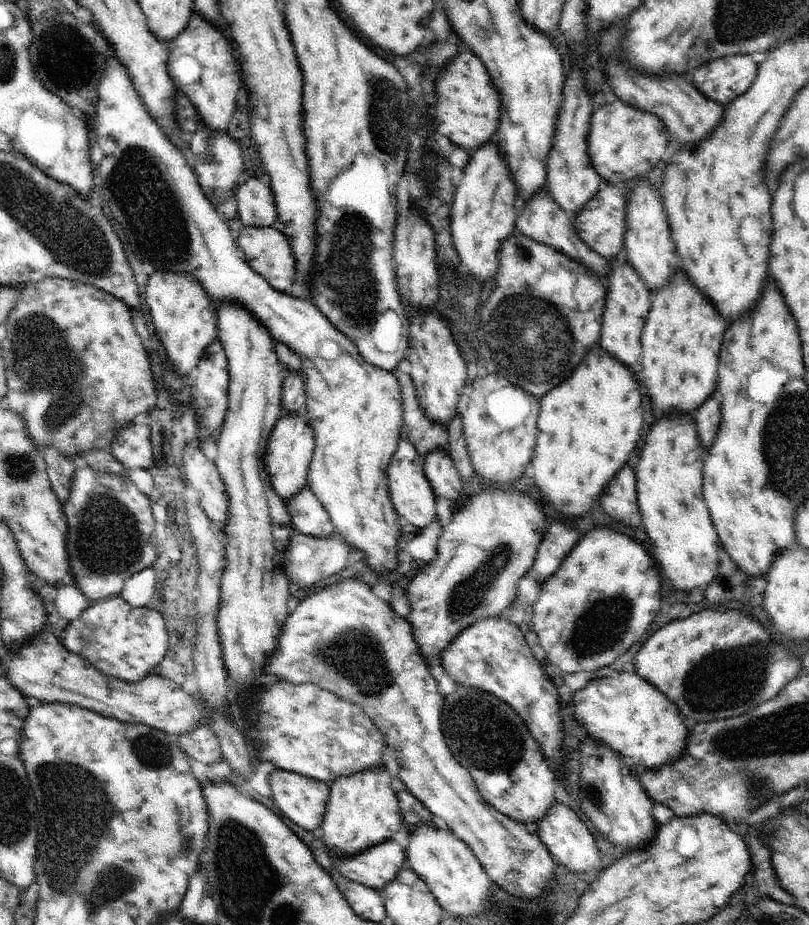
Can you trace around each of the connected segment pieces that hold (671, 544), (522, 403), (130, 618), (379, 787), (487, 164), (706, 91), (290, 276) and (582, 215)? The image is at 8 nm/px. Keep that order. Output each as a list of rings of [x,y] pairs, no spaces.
[[[668,414],[652,424],[636,466],[642,526],[652,540],[656,562],[670,580],[669,588],[689,593],[696,586],[705,592],[718,568],[718,536],[702,498],[704,458],[706,450],[694,418],[690,414]]]
[[[490,372],[471,384],[469,403],[463,414],[463,433],[472,466],[486,483],[498,487],[512,487],[510,482],[520,478],[532,460],[536,446],[536,420],[540,412],[538,400],[512,384],[505,376]]]
[[[118,595],[100,600],[89,606],[76,620],[70,621],[64,629],[62,644],[70,651],[79,654],[108,678],[114,677],[135,683],[153,673],[153,668],[160,664],[169,647],[168,631],[164,617],[156,609],[130,606]]]
[[[381,762],[377,767],[341,776],[332,783],[327,811],[317,832],[328,848],[328,856],[353,855],[390,840],[399,830],[405,830],[399,798],[390,782],[392,776],[386,764]]]
[[[494,142],[482,144],[470,154],[464,168],[462,182],[458,186],[454,206],[452,206],[452,240],[460,254],[460,262],[468,272],[482,282],[493,284],[498,272],[498,251],[500,240],[504,240],[515,230],[517,210],[514,210],[517,186],[513,172]]]
[[[730,55],[699,66],[690,77],[706,98],[726,106],[752,86],[756,68],[751,55]]]
[[[243,227],[235,235],[237,246],[242,248],[242,254],[246,256],[252,270],[258,272],[272,288],[276,288],[284,294],[290,294],[292,292],[290,286],[294,284],[294,274],[296,274],[296,270],[294,270],[296,259],[290,243],[282,231],[274,227]]]
[[[603,184],[599,191],[582,206],[578,214],[572,214],[572,224],[580,240],[583,240],[594,252],[611,259],[624,253],[624,235],[626,232],[626,199],[630,187],[618,188]]]

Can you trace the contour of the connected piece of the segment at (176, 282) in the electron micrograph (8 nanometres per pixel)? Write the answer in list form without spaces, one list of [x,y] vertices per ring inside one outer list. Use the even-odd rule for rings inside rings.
[[[184,271],[153,272],[147,281],[145,296],[156,334],[166,348],[168,360],[179,375],[189,376],[192,368],[197,366],[202,352],[217,339],[216,308],[219,308],[219,304],[214,304],[206,289],[191,272]],[[208,308],[212,308],[212,314]]]

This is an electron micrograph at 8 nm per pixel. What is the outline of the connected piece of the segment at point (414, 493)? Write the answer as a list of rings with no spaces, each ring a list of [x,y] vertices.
[[[402,434],[398,450],[391,460],[387,470],[389,478],[389,491],[392,504],[405,523],[413,524],[418,528],[426,528],[437,520],[436,516],[436,495],[430,486],[430,481],[424,472],[425,458],[418,454],[412,443]]]

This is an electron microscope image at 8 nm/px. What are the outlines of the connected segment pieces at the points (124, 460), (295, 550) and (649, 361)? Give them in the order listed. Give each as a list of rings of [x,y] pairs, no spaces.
[[[129,423],[126,427],[121,427],[117,431],[115,441],[111,446],[109,452],[123,464],[127,469],[146,469],[154,466],[154,457],[152,457],[152,430],[149,425],[137,425],[136,423]]]
[[[338,532],[324,538],[314,538],[302,533],[294,533],[287,551],[287,575],[291,580],[291,590],[314,586],[316,582],[340,572],[347,566],[347,560],[355,548]]]
[[[682,268],[676,269],[668,278],[668,282],[655,290],[646,316],[646,326],[642,332],[642,376],[652,404],[656,408],[662,408],[662,412],[672,412],[672,410],[694,412],[716,390],[718,362],[720,362],[718,354],[722,346],[722,336],[728,328],[722,314],[688,277]]]

